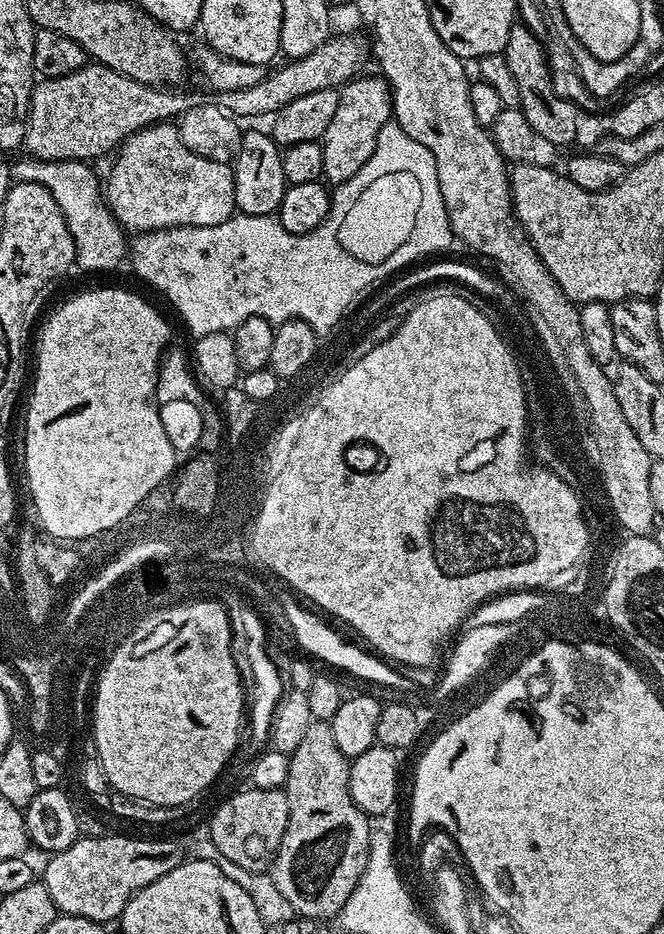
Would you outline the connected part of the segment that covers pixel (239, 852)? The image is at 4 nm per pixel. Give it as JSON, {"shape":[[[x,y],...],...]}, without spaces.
{"shape":[[[245,787],[245,792],[236,792],[229,800],[224,800],[216,808],[212,821],[208,824],[207,835],[211,837],[214,845],[218,846],[219,853],[230,858],[231,861],[253,870],[264,870],[269,867],[270,861],[275,856],[282,836],[286,834],[286,826],[290,818],[288,793],[284,788],[262,790],[261,788]]]}

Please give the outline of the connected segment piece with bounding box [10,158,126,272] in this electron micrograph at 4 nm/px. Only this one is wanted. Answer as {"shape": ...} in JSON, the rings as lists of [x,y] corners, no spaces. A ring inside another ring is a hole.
{"shape":[[[25,158],[15,165],[11,165],[10,172],[17,181],[25,180],[26,182],[34,182],[46,186],[46,190],[50,190],[50,194],[54,198],[54,202],[58,204],[58,210],[62,210],[62,218],[66,218],[66,226],[70,230],[70,234],[74,238],[74,246],[76,247],[77,265],[81,264],[88,272],[108,272],[111,268],[116,268],[120,263],[126,260],[126,240],[124,244],[125,229],[119,220],[113,216],[112,211],[104,202],[102,195],[101,177],[96,177],[92,173],[92,164],[82,160],[40,160],[35,158]]]}

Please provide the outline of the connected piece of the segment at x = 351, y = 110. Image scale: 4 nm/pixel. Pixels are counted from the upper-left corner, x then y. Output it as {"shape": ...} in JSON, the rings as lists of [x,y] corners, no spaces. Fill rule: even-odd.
{"shape":[[[380,74],[364,75],[357,75],[343,85],[338,110],[334,110],[334,118],[330,118],[330,126],[326,126],[326,134],[320,144],[323,179],[332,186],[345,184],[358,174],[358,170],[362,170],[362,166],[366,166],[366,162],[370,162],[382,126],[393,119],[392,90],[388,81]]]}

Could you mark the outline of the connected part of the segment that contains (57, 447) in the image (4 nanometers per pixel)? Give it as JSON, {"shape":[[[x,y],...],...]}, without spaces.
{"shape":[[[96,288],[68,300],[48,321],[40,332],[40,353],[36,356],[36,381],[32,384],[32,397],[28,400],[28,421],[24,424],[24,468],[28,471],[28,488],[40,515],[39,527],[49,529],[58,536],[78,536],[105,528],[111,533],[131,511],[135,510],[158,485],[173,475],[178,464],[178,454],[166,438],[162,426],[160,405],[157,399],[157,381],[161,376],[162,357],[169,347],[168,324],[156,308],[151,308],[140,296],[124,288]]]}

